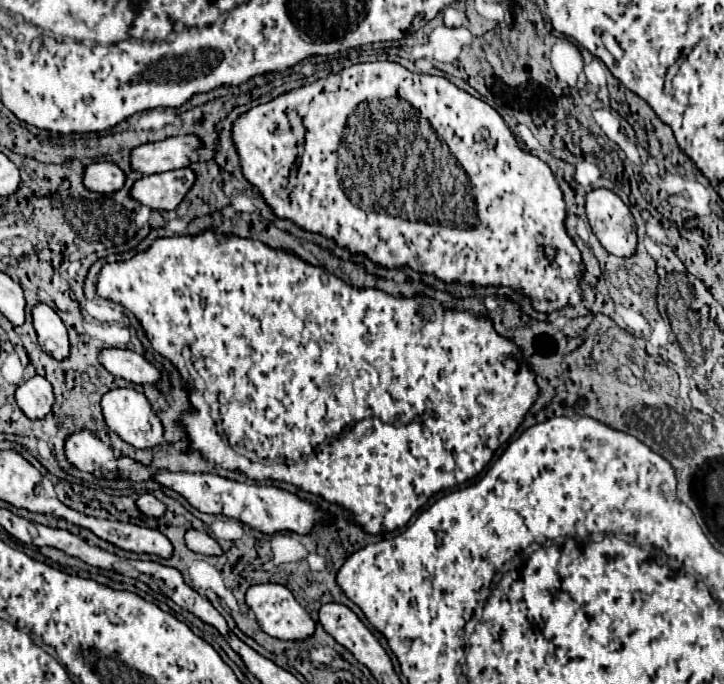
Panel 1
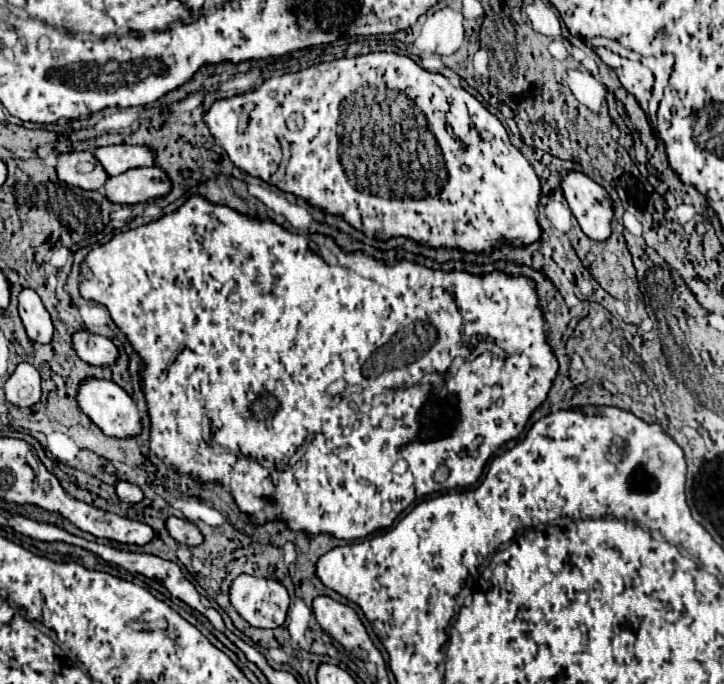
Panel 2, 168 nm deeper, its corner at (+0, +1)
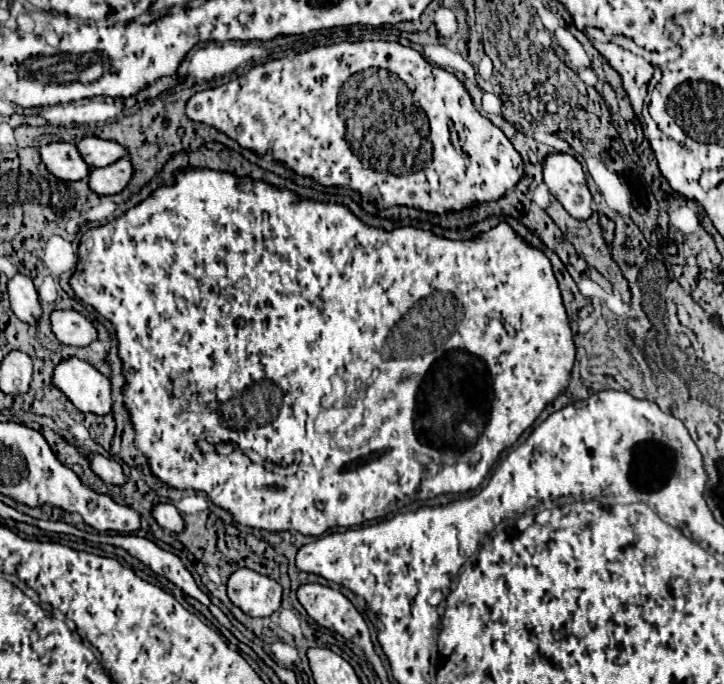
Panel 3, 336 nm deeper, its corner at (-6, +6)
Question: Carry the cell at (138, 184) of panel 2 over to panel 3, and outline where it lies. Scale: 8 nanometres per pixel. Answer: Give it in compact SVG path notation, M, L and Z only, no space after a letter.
M122 157L108 167L92 167L88 171L88 187L96 195L114 195L128 185L130 177L132 177L132 165L126 157Z

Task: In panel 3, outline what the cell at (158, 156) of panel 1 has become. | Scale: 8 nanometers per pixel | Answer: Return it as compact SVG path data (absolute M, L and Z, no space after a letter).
M86 137L76 143L82 159L90 167L106 167L126 155L126 149L114 141L98 139L98 137Z

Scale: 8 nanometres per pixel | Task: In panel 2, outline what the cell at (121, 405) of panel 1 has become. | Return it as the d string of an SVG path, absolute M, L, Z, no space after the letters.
M88 378L82 382L78 392L78 404L84 414L90 416L90 420L106 434L114 438L134 438L138 432L142 432L142 416L134 400L128 396L128 392L114 384L112 380L96 380Z

